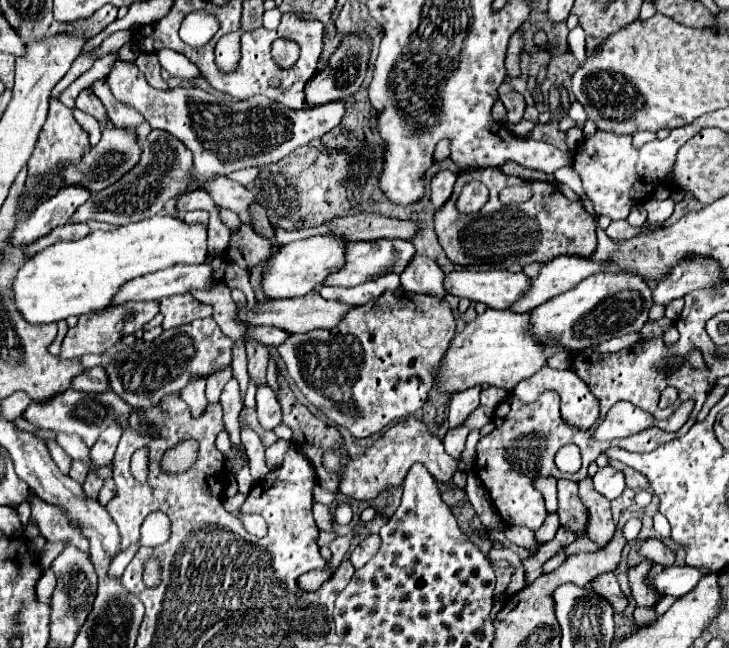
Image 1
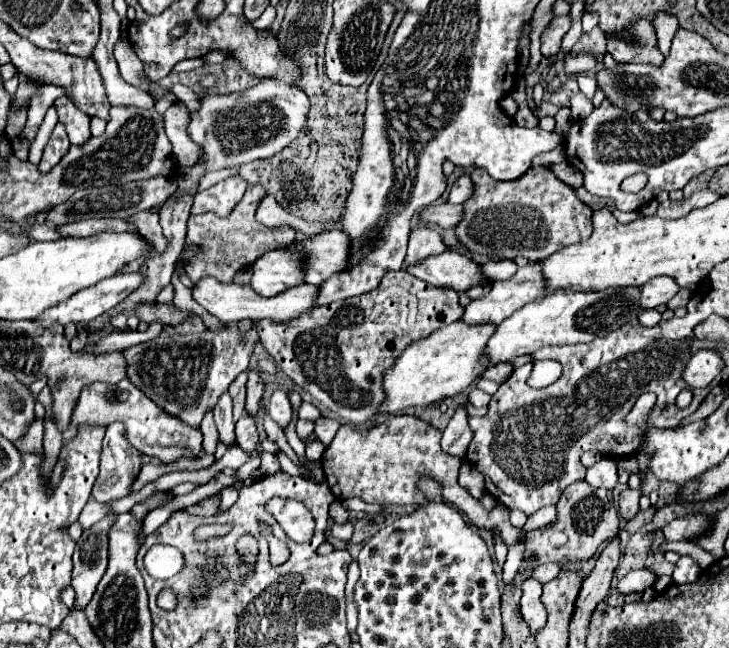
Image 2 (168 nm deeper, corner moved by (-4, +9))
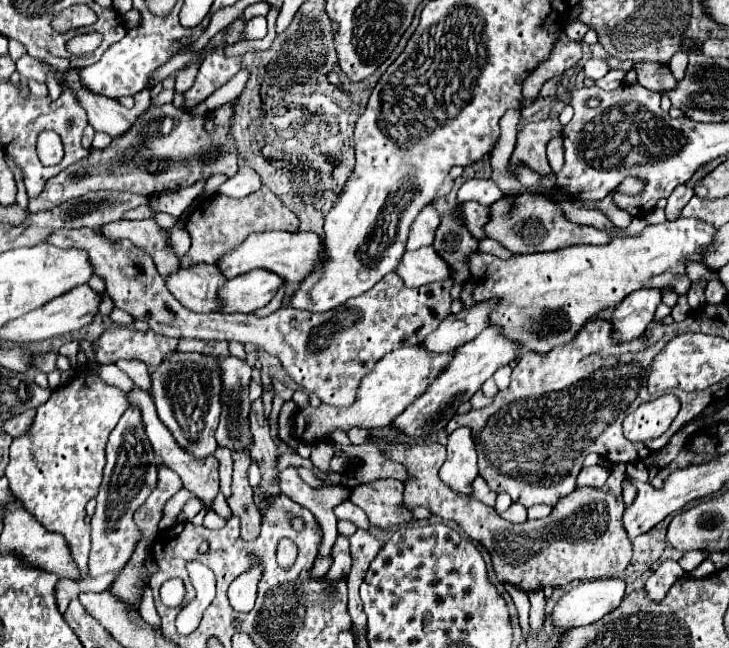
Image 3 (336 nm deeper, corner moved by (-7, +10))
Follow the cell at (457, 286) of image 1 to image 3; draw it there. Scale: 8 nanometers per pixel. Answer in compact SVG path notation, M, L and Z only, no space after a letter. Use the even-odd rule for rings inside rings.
M425 246L413 252L405 250L399 268L395 268L395 274L403 278L407 288L419 288L423 284L449 278L451 270L431 246Z

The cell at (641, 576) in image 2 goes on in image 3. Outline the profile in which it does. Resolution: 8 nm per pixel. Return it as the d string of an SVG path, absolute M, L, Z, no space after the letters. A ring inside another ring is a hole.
M619 578L591 580L573 586L553 608L553 626L573 630L593 624L615 610L625 596L625 582Z

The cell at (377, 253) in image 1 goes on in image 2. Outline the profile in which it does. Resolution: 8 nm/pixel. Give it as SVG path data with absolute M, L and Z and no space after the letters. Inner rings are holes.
M338 229L294 241L288 247L306 253L306 283L322 285L328 277L342 273L348 267L348 235Z

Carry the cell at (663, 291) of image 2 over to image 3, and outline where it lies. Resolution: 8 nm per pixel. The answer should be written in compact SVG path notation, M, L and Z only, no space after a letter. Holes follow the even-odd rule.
M639 290L627 296L611 314L609 322L615 326L615 342L623 344L627 340L639 338L647 324L653 322L655 308L661 302L661 290Z

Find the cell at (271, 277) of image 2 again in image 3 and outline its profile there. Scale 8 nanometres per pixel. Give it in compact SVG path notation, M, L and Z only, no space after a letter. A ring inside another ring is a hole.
M251 270L239 274L219 288L219 312L251 314L271 302L283 278L265 270Z

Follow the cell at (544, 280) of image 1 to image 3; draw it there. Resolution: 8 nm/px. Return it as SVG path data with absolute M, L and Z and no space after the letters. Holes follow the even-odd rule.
M491 300L489 304L479 304L471 310L461 310L455 316L449 316L439 324L435 332L431 332L431 336L421 340L419 346L435 354L457 350L459 346L473 340L481 330L489 326L489 312L493 306L495 300Z

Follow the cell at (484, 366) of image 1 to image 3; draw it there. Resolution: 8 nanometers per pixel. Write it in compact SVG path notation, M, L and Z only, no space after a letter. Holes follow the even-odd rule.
M405 346L405 348L389 352L361 380L353 406L333 408L333 406L321 404L319 408L307 406L303 410L297 410L295 420L293 420L293 434L297 436L297 440L301 440L305 444L317 444L317 442L329 442L335 430L347 432L355 426L357 428L385 428L385 426L389 426L391 420L395 416L399 416L399 412L403 412L415 398L419 398L425 392L427 384L431 384L437 378L437 374L447 366L447 362L451 360L451 354L453 352L447 352L447 354L423 352L421 346ZM327 434L329 434L327 440L315 440L315 438L327 436Z

